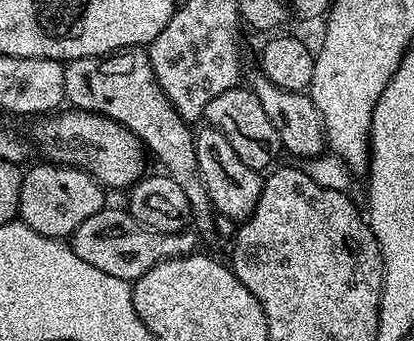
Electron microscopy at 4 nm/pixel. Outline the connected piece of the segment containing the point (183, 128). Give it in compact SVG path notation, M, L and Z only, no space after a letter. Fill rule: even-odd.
M145 47L123 48L122 51L111 52L108 56L89 56L88 58L76 58L75 60L69 61L64 70L64 94L66 95L65 103L69 105L71 109L79 112L98 112L100 115L106 116L109 120L114 120L117 124L123 124L129 132L134 132L138 136L138 139L142 141L143 145L152 153L153 159L155 156L160 163L166 164L166 168L164 168L165 175L170 176L172 182L176 182L176 186L180 186L180 190L184 190L184 194L188 194L188 206L190 207L190 219L192 221L193 231L197 232L203 241L217 241L219 239L219 234L214 225L214 217L216 215L214 204L208 198L208 190L204 186L204 178L200 178L200 166L196 162L196 145L194 144L195 133L193 131L190 132L191 125L183 120L180 113L174 108L174 103L166 97L166 91L163 90L160 86L160 82L156 78L154 67L150 61L150 53Z

